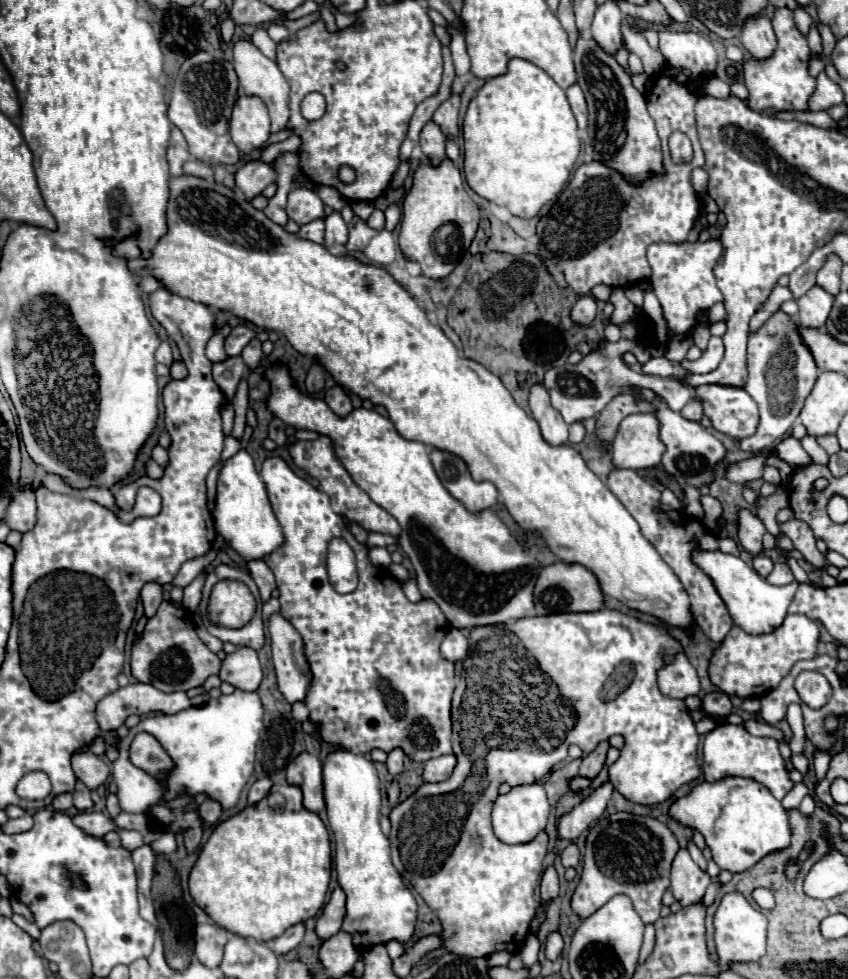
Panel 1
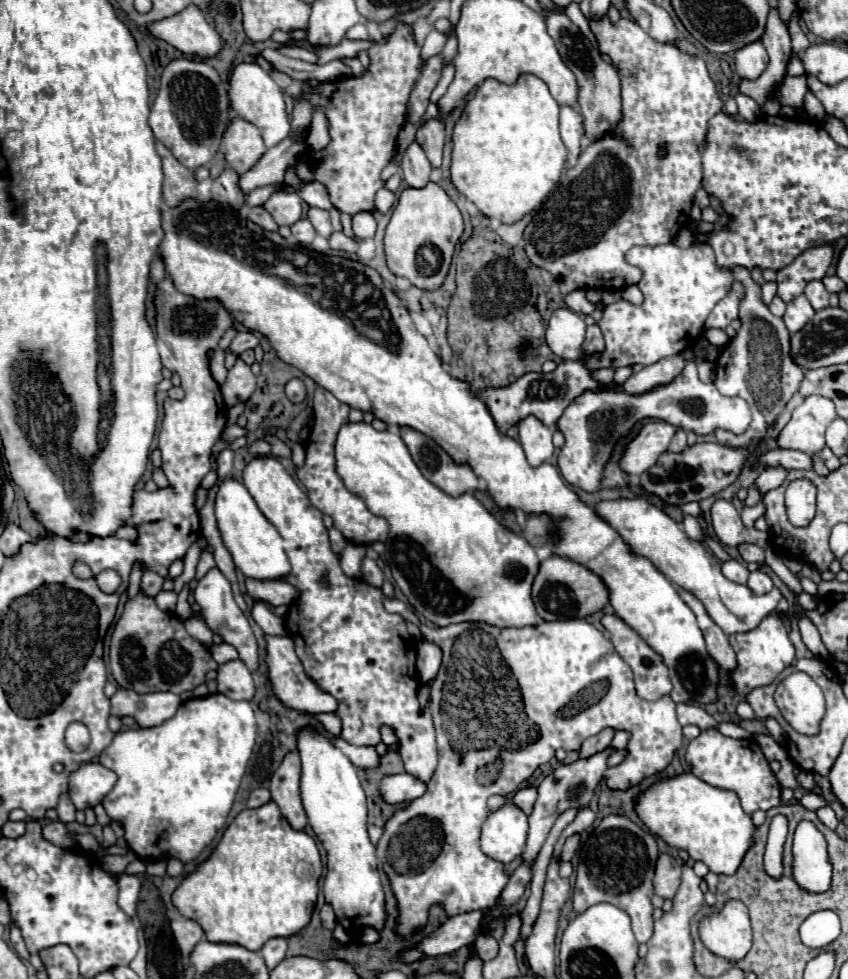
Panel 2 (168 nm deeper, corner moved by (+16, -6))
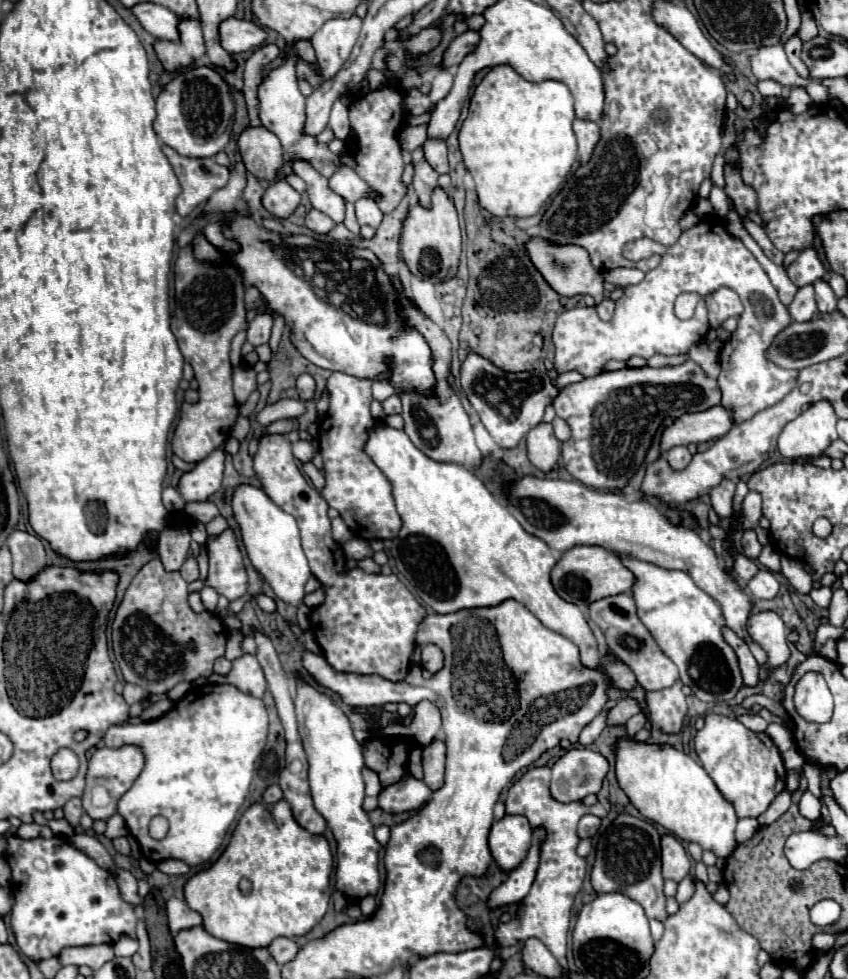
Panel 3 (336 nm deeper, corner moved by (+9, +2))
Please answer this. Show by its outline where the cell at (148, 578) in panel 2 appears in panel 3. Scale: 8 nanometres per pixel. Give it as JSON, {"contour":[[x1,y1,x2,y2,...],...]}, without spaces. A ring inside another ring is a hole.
{"contour":[[165,528,157,542,157,558,163,562,167,572,177,572,189,556,189,528]]}

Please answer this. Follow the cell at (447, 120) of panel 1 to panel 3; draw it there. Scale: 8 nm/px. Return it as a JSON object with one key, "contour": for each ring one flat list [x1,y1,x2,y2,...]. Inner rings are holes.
{"contour":[[429,138,429,140,425,140,423,150,425,150,427,162,439,174,449,172,449,164,447,164,447,144,445,144,445,140,441,140,441,138]]}

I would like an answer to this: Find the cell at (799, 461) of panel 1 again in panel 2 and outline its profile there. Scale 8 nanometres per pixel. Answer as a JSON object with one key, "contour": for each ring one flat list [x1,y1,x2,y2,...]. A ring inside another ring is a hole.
{"contour":[[772,450,772,452,766,452,762,458,760,458,762,464,768,464,768,466,784,466,786,470,812,470,812,456,810,454,804,454,804,452,798,452,798,450]]}

